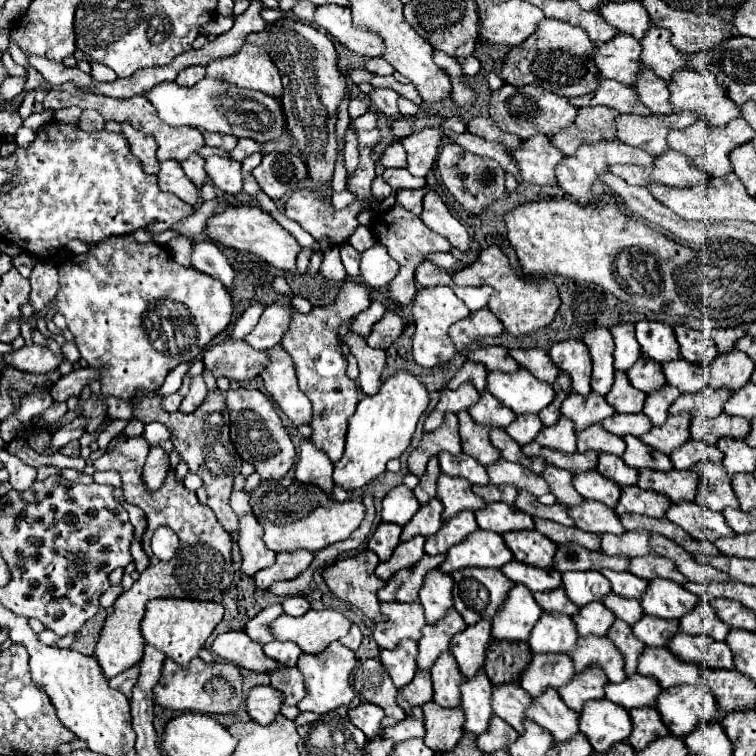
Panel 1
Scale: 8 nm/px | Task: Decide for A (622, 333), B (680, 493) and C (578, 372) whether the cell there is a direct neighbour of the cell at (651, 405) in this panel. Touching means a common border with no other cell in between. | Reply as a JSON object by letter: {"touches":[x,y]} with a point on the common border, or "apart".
{"A":"apart","B":"apart","C":"apart"}

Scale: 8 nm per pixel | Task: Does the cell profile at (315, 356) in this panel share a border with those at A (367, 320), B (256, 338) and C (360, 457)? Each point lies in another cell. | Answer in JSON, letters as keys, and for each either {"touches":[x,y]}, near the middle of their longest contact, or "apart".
{"A":{"touches":[361,311]},"B":{"touches":[288,324]},"C":{"touches":[346,433]}}

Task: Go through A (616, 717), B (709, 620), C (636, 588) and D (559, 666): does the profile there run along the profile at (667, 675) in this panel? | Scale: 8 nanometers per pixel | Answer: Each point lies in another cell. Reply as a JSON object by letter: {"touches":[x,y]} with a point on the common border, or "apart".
{"A":"apart","B":"apart","C":"apart","D":"apart"}

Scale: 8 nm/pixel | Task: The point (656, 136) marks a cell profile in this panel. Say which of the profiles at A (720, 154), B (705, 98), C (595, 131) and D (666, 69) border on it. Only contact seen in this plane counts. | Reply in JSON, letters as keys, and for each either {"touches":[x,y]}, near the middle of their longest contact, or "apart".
{"A":{"touches":[676,128]},"B":{"touches":[684,110]},"C":{"touches":[615,126]},"D":"apart"}

